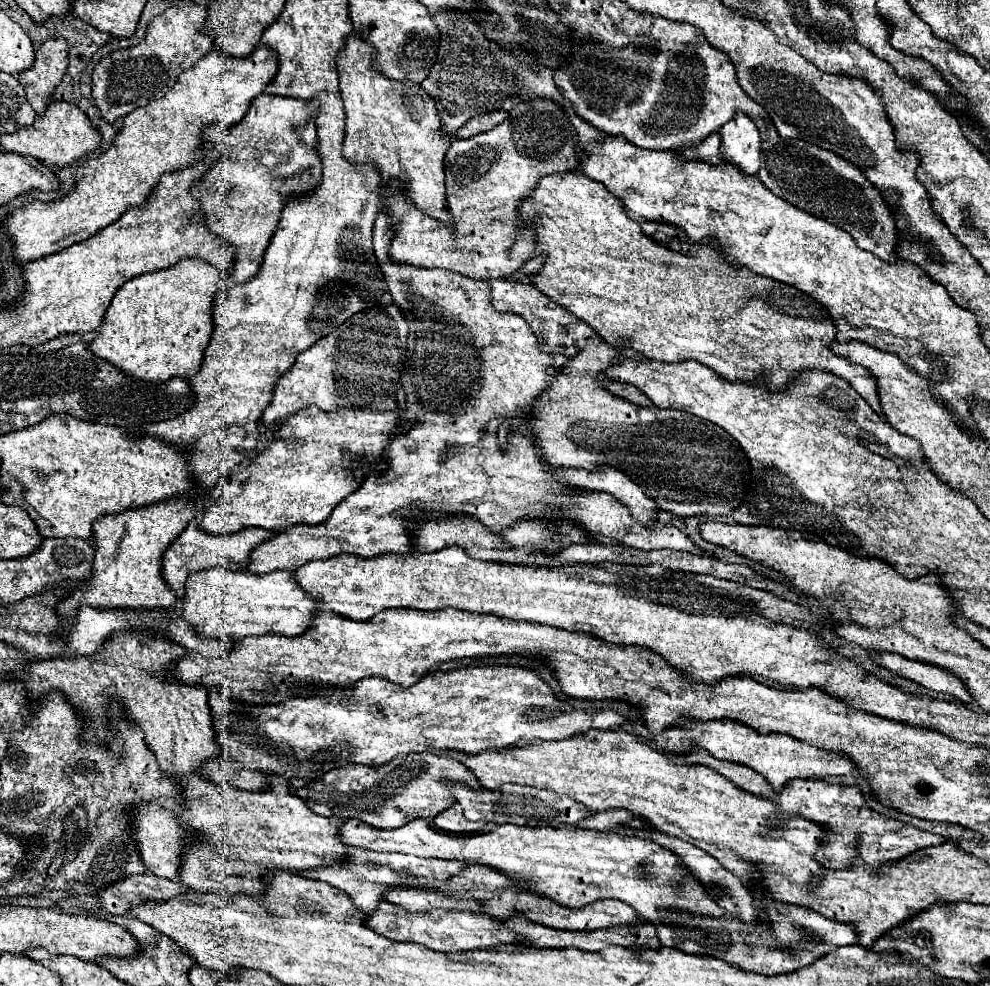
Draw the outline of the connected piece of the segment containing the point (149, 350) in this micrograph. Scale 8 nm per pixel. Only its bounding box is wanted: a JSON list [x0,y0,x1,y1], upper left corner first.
[89,259,231,383]

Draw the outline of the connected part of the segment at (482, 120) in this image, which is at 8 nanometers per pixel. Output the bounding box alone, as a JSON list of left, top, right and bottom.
[453,111,509,139]

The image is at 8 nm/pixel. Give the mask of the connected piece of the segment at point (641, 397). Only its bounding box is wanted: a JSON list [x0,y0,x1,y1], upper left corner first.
[607,381,653,407]

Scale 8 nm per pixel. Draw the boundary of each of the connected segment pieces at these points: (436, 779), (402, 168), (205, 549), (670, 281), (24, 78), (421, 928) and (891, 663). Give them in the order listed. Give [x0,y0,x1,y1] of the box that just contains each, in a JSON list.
[[299,753,485,829],[339,33,451,225],[163,521,277,595],[519,171,885,417],[17,37,67,113],[365,901,517,951],[879,653,971,703]]

